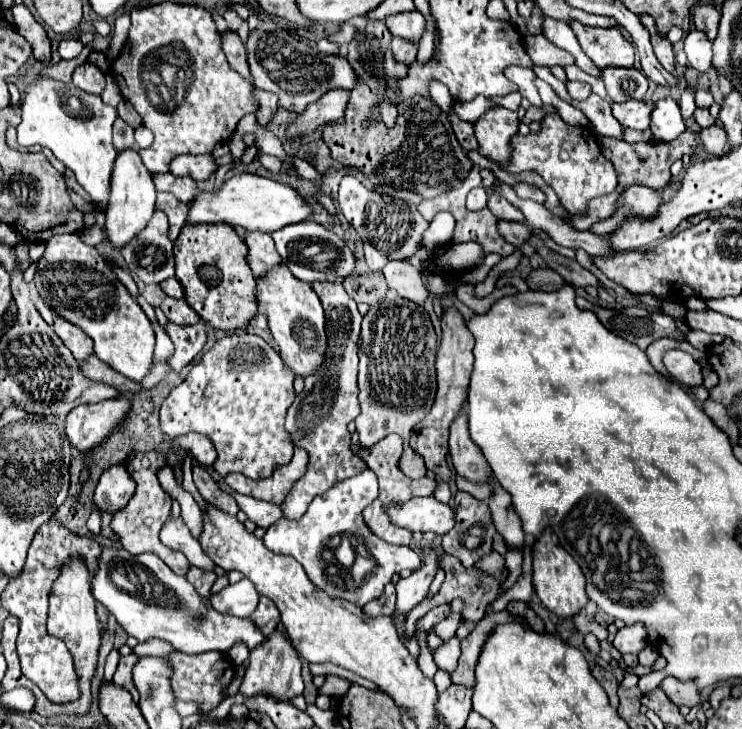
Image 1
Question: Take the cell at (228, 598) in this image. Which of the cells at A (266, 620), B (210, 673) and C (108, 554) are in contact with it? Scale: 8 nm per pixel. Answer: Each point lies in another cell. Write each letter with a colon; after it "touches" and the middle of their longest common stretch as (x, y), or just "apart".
A: touches (256, 608)
B: apart
C: touches (224, 612)

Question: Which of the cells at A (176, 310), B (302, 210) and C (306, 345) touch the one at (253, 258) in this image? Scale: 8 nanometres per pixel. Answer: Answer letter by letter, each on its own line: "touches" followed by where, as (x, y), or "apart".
A: apart
B: touches (258, 230)
C: touches (268, 269)

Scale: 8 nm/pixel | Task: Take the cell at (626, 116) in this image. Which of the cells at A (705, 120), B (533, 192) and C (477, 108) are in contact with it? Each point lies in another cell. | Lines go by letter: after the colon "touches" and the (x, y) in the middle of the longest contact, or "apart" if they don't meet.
A: apart
B: apart
C: apart

